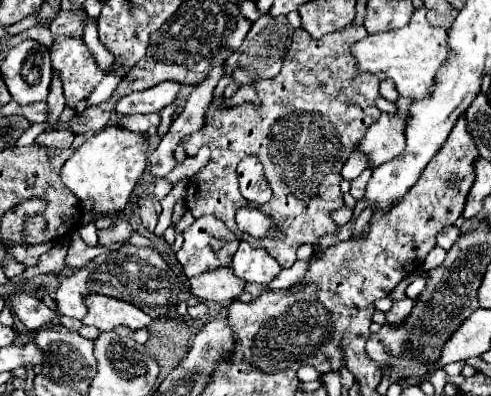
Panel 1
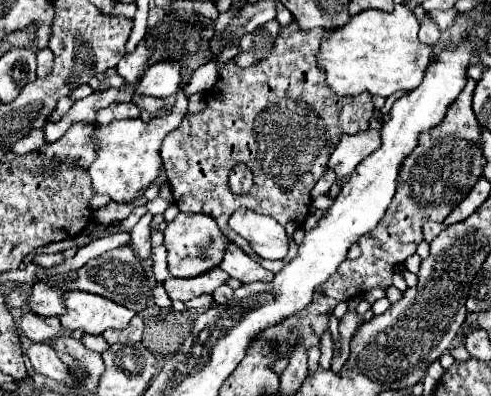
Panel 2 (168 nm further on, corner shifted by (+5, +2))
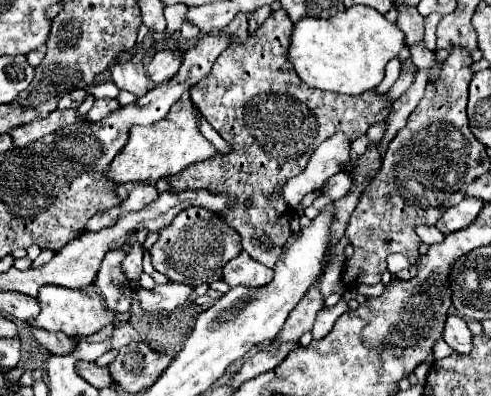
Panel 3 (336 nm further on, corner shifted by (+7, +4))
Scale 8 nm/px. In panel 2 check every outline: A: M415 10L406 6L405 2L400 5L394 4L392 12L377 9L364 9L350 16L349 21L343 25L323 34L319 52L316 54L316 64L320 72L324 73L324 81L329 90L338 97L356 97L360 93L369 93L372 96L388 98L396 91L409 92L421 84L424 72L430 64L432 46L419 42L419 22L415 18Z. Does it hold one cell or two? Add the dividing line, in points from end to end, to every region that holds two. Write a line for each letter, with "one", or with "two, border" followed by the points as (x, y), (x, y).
A: one

